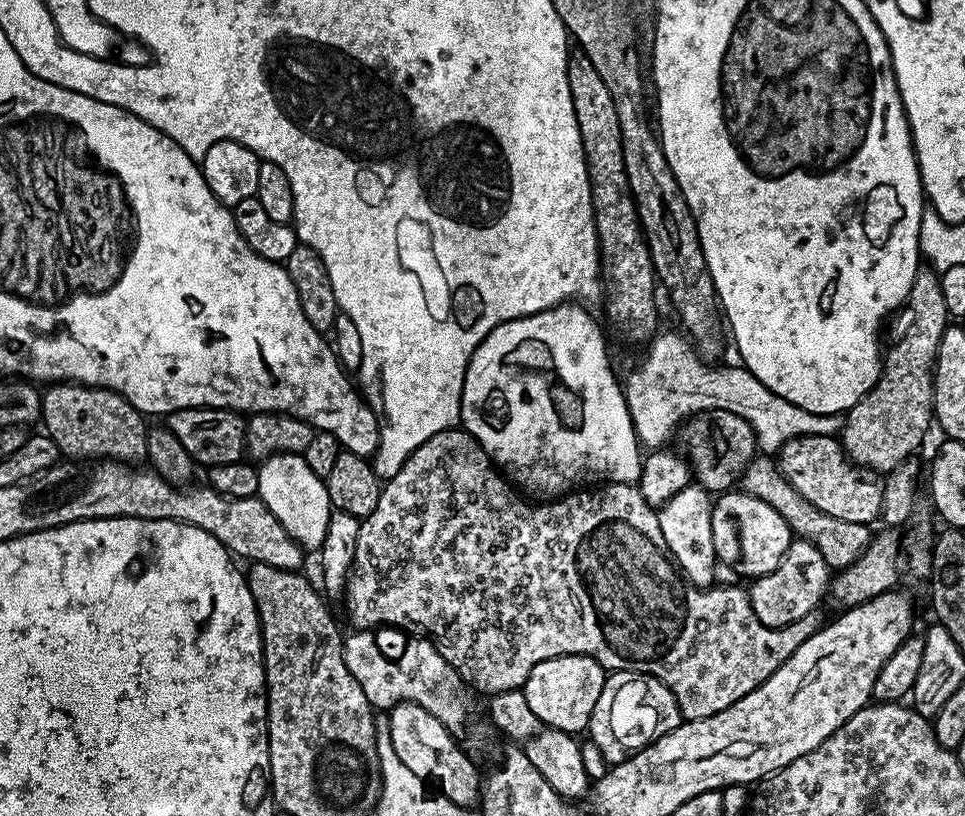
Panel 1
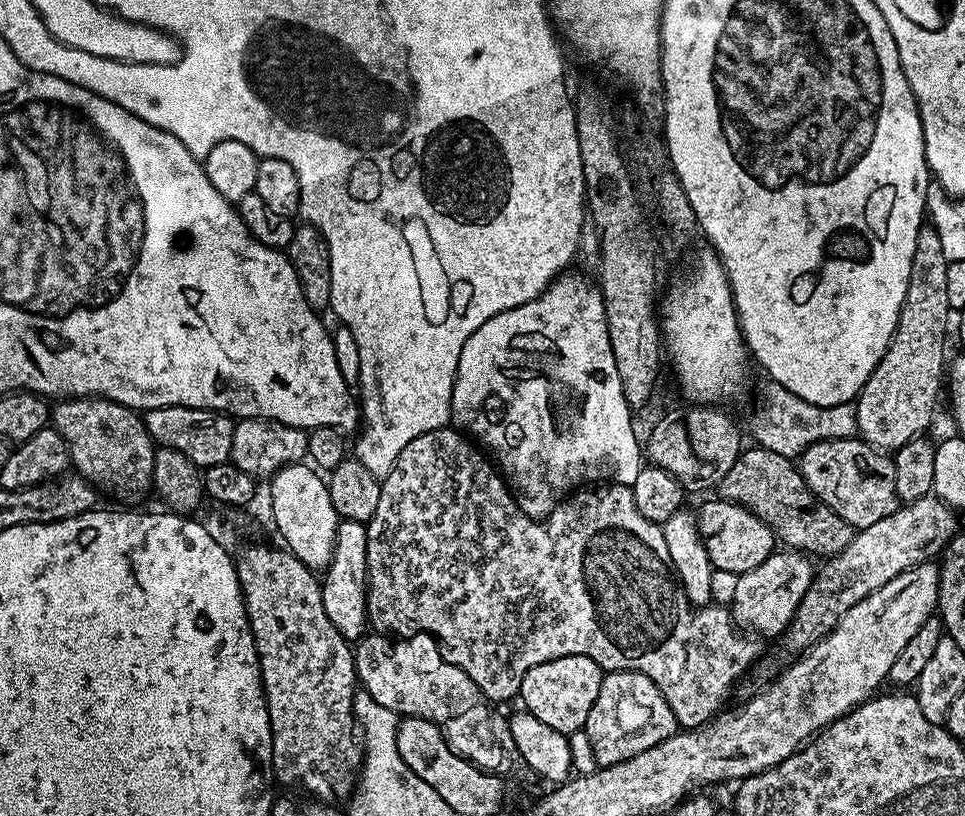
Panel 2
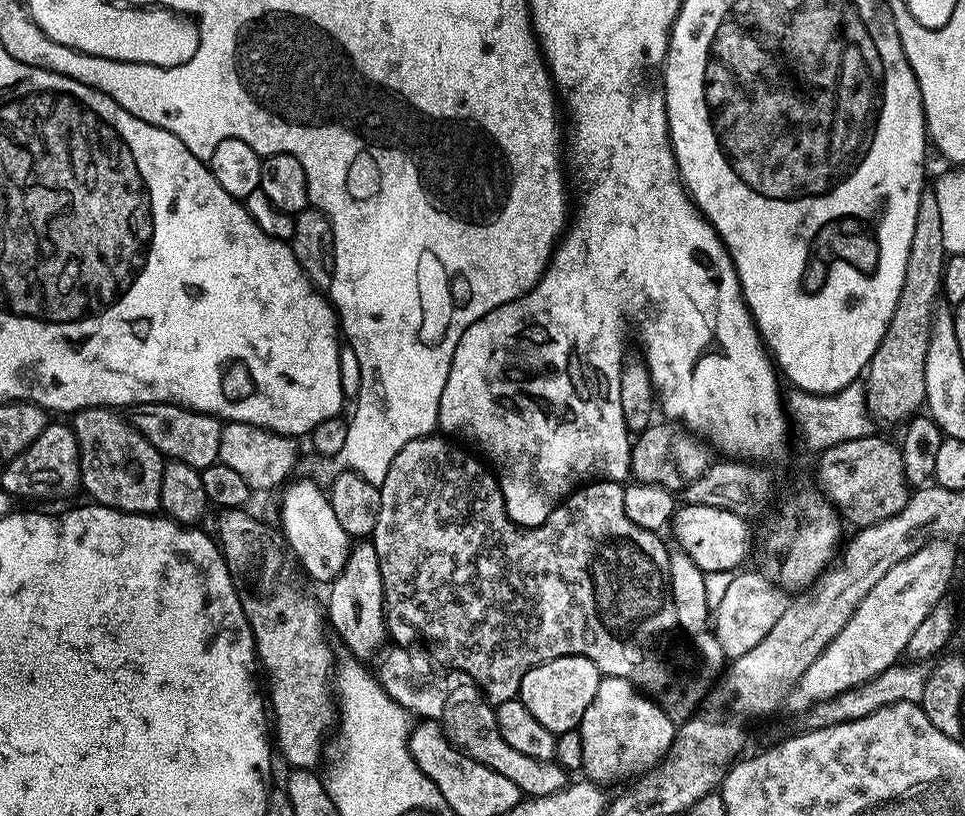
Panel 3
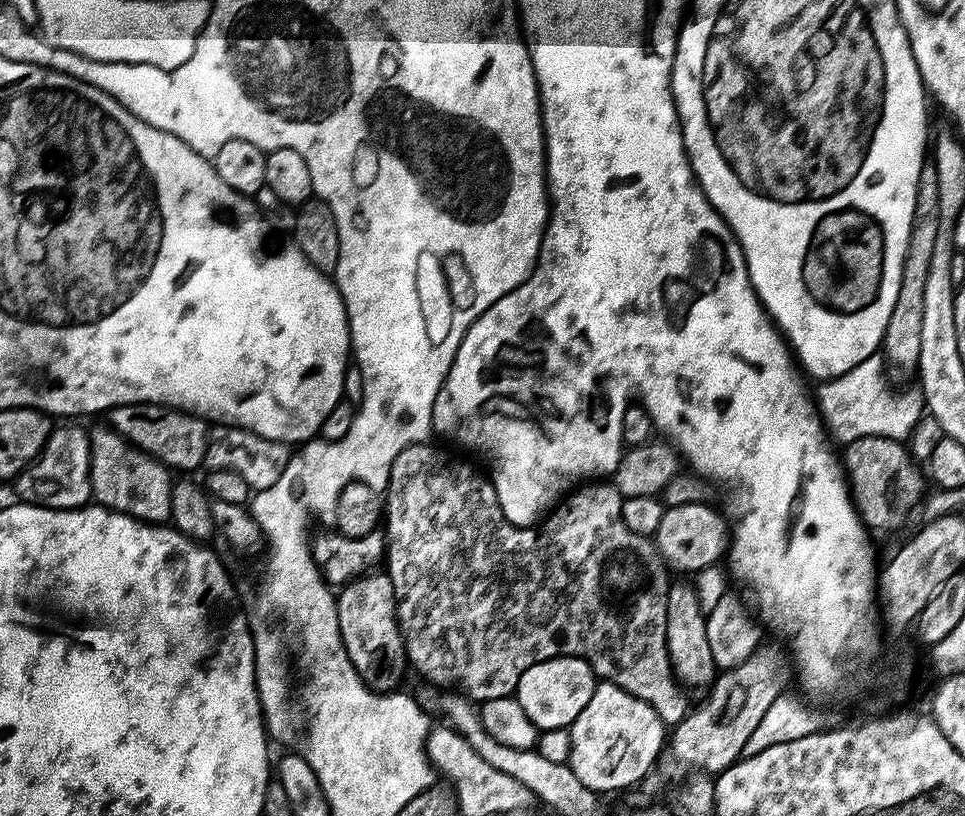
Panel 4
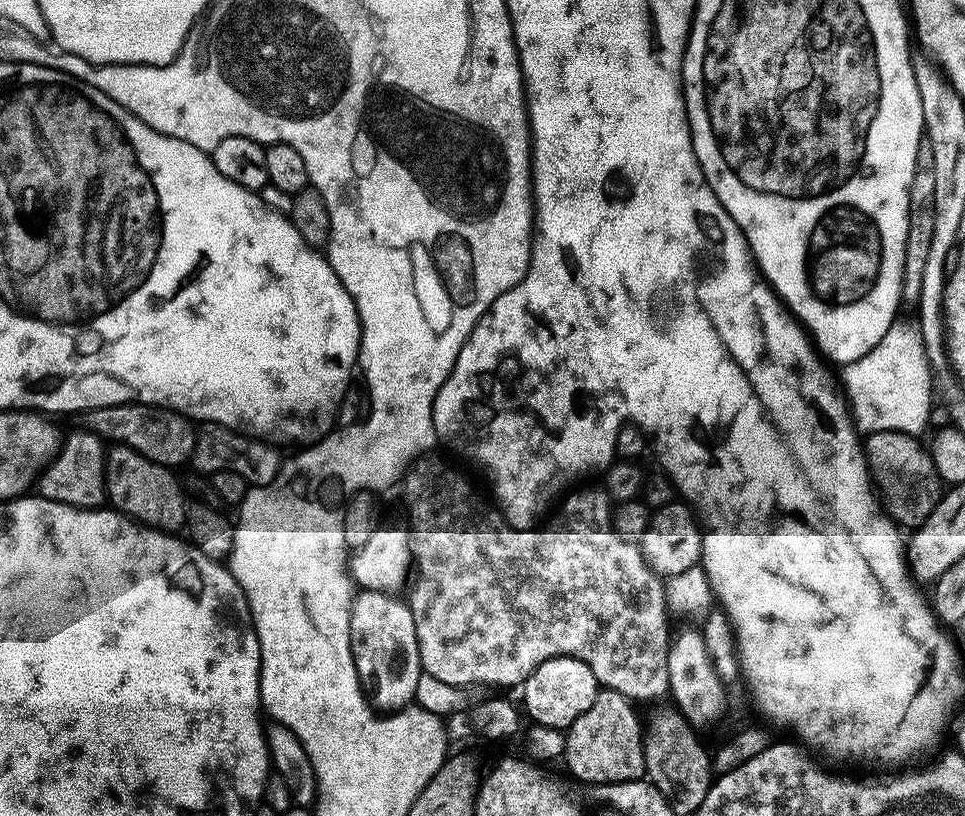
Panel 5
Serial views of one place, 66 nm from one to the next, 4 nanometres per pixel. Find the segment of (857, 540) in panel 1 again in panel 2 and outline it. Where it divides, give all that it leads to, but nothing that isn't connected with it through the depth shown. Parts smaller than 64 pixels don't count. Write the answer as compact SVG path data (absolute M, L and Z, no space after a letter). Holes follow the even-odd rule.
M759 446L751 447L741 451L734 466L730 466L730 474L722 478L718 486L719 499L741 504L753 512L768 524L779 543L789 549L819 558L827 558L842 551L851 542L854 529L808 489L799 467L789 457L774 454L774 450Z

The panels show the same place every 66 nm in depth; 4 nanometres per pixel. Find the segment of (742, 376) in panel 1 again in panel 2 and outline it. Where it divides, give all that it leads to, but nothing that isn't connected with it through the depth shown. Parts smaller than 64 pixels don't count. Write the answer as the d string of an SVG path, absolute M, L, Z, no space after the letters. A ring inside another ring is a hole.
M771 382L765 383L764 388L764 405L761 406L760 412L752 416L752 436L757 445L766 450L774 450L774 454L782 454L789 458L798 458L801 453L808 449L809 444L822 442L823 440L847 440L857 435L856 431L856 410L852 404L839 404L838 406L814 406L798 394L790 394L780 384Z

